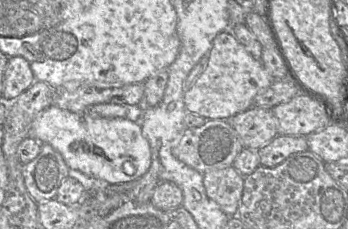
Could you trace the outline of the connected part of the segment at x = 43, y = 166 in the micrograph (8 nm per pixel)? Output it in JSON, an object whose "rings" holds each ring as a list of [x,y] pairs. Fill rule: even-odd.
{"rings":[[[42,143],[38,156],[23,165],[22,175],[28,193],[39,204],[56,197],[69,170],[62,155],[51,145]]]}

